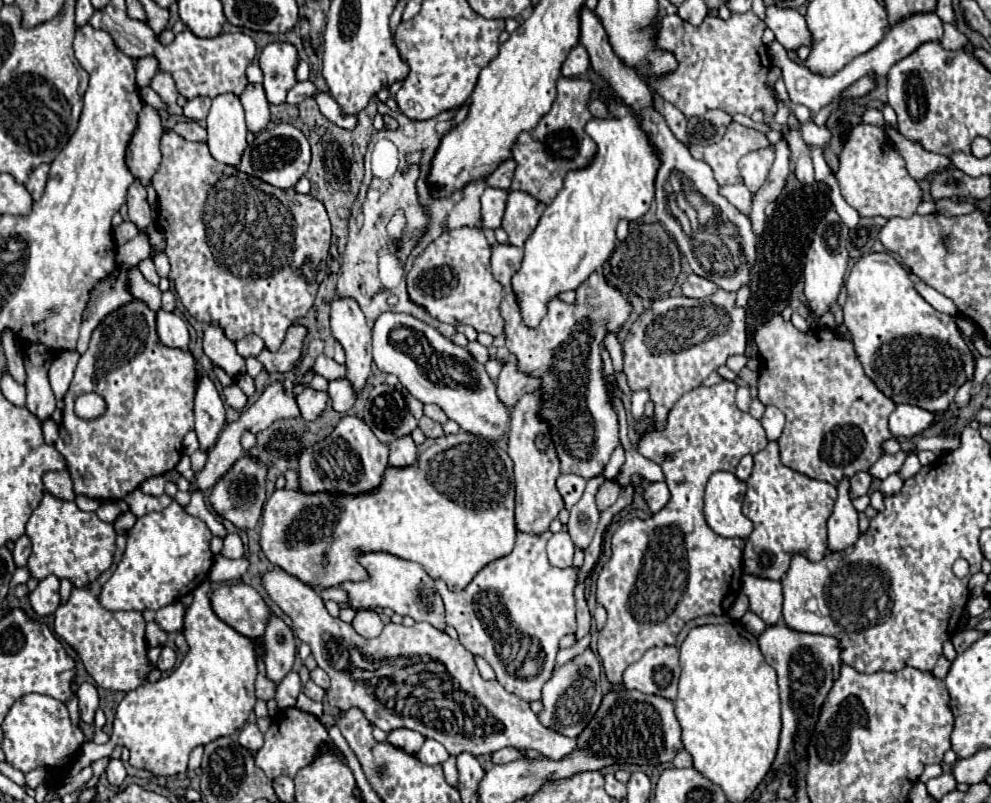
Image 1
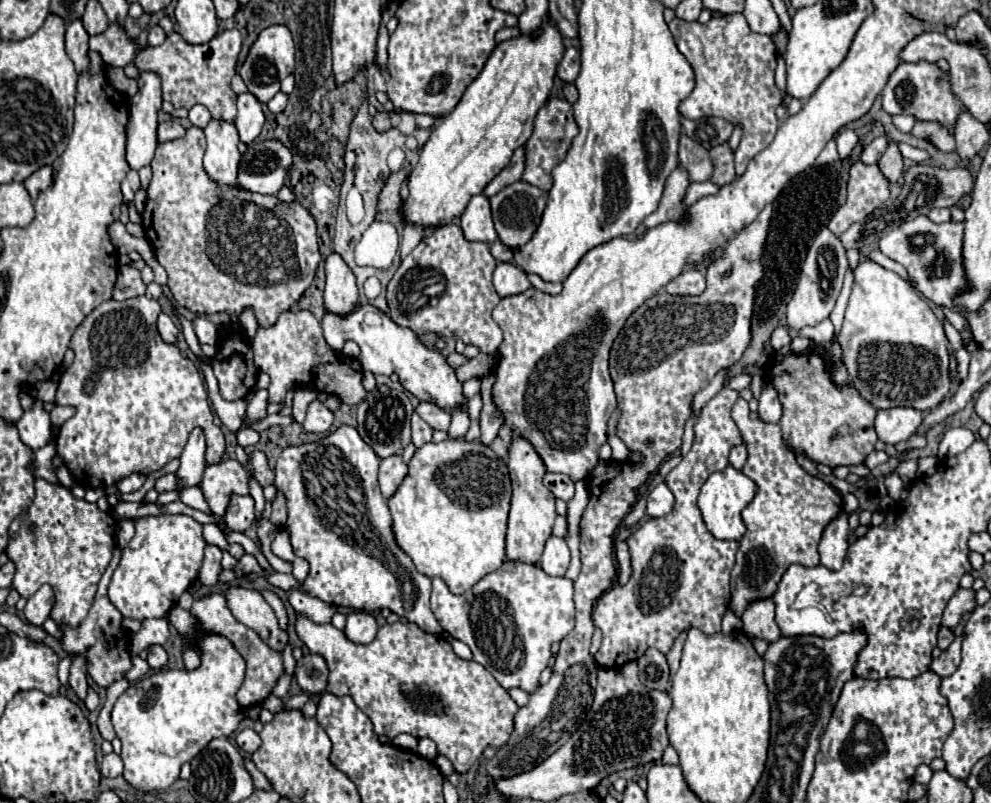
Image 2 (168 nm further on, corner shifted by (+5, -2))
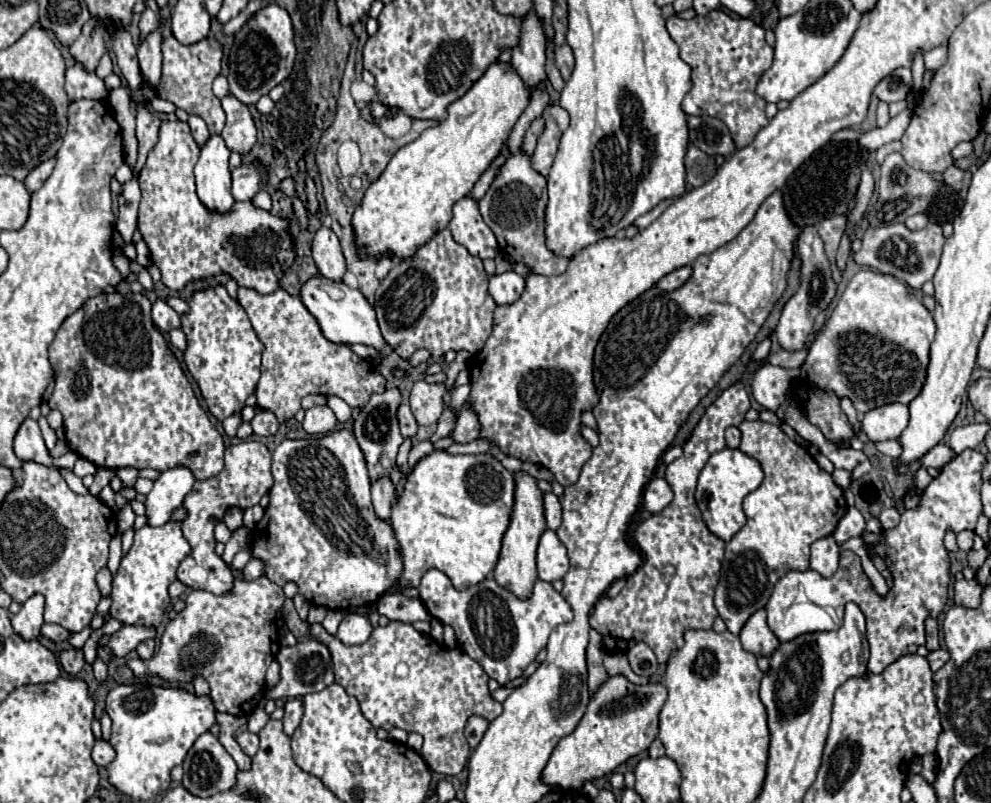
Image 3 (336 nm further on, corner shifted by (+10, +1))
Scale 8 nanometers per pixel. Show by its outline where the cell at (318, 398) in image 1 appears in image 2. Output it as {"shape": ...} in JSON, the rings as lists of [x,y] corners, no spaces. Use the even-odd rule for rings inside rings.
{"shape":[[[314,400],[310,402],[308,406],[308,412],[306,412],[306,420],[304,420],[304,428],[308,432],[314,432],[314,434],[322,434],[326,432],[330,426],[332,426],[332,412],[320,402],[320,400]]]}

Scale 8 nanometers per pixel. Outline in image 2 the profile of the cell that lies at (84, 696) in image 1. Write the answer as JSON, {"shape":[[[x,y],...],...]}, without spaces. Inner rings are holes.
{"shape":[[[76,656],[72,660],[70,668],[70,686],[76,692],[80,700],[86,700],[88,696],[88,678],[86,678],[86,660],[82,656]]]}

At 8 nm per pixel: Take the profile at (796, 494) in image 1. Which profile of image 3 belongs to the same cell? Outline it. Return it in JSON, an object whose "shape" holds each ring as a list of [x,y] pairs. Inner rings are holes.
{"shape":[[[743,421],[739,429],[743,433],[739,449],[761,463],[765,479],[743,501],[747,523],[725,547],[721,577],[715,589],[715,607],[733,635],[739,635],[745,621],[767,605],[775,583],[787,571],[809,569],[811,543],[831,535],[841,513],[847,513],[843,489],[815,463],[807,449],[789,439],[777,425]]]}

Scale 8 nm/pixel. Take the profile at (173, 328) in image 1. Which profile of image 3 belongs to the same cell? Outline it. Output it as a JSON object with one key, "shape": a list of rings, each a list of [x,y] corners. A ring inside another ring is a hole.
{"shape":[[[157,299],[157,301],[153,303],[153,321],[155,321],[155,325],[157,325],[161,331],[165,331],[165,333],[181,325],[181,323],[179,323],[179,315],[175,313],[175,309],[169,307],[163,299]]]}

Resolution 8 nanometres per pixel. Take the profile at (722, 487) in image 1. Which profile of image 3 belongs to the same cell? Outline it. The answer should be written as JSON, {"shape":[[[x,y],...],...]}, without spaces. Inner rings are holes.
{"shape":[[[725,447],[719,453],[713,453],[699,473],[697,481],[697,491],[695,491],[695,501],[701,509],[703,521],[707,523],[709,531],[717,535],[723,541],[729,541],[743,525],[745,525],[745,513],[741,509],[743,499],[755,491],[763,481],[763,469],[757,459],[745,455],[739,449],[729,449]]]}

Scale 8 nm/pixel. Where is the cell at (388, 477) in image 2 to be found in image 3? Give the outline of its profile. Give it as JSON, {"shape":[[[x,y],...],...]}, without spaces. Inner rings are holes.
{"shape":[[[383,477],[377,483],[371,485],[371,497],[373,497],[373,509],[375,515],[383,521],[389,521],[391,515],[391,503],[395,499],[395,485],[391,483],[391,479]]]}

